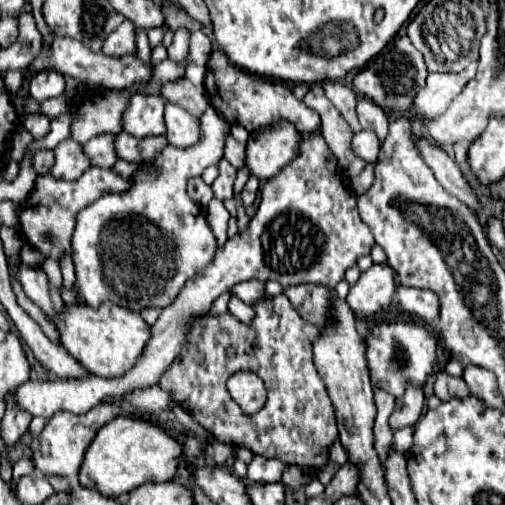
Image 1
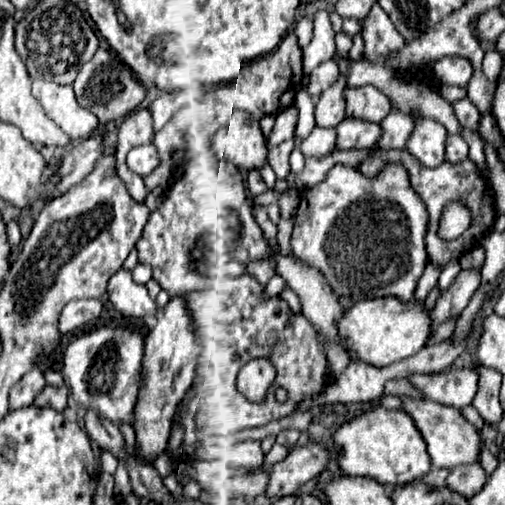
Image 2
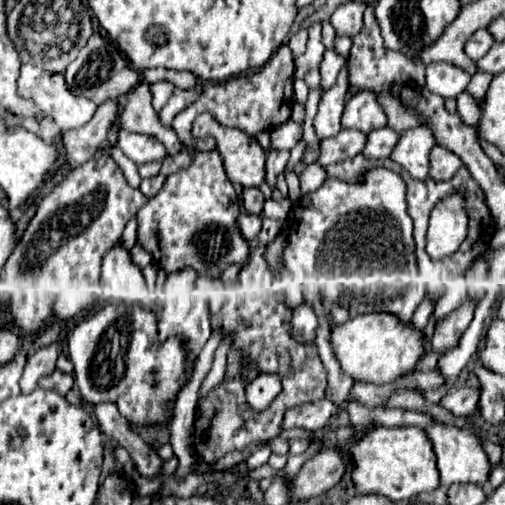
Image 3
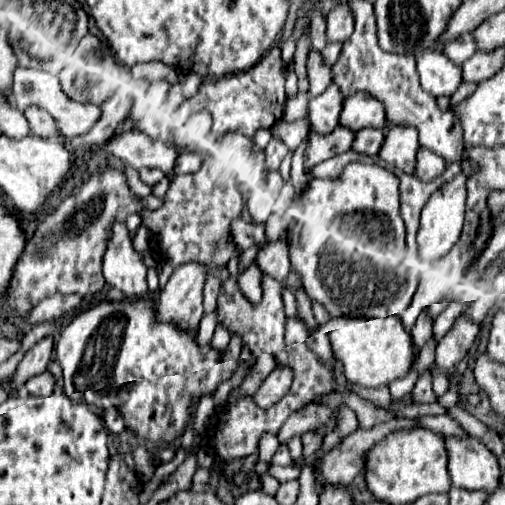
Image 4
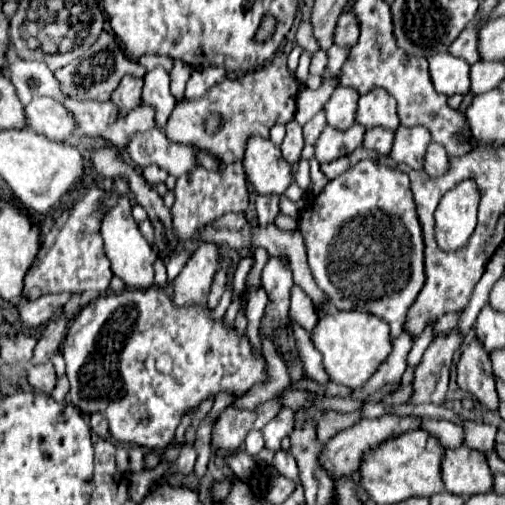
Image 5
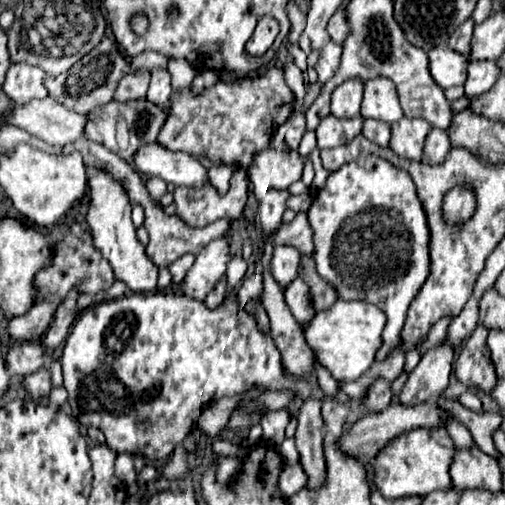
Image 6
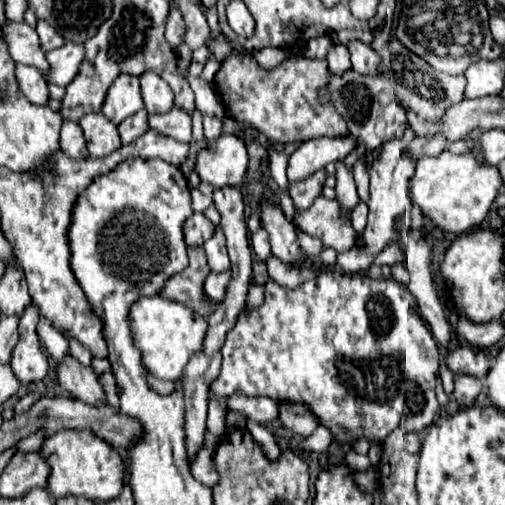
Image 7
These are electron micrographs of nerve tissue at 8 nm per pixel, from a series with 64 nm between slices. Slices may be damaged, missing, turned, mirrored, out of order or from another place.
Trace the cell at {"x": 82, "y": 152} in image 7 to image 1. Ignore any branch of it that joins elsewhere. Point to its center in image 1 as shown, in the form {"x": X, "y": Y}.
{"x": 42, "y": 160}

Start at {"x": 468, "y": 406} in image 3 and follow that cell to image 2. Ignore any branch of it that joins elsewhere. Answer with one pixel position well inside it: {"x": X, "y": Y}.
{"x": 458, "y": 389}

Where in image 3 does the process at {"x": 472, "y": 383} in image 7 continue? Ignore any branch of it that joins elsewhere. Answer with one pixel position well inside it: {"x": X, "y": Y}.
{"x": 62, "y": 383}

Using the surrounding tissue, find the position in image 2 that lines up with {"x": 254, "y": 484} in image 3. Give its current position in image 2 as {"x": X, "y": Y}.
{"x": 248, "y": 471}

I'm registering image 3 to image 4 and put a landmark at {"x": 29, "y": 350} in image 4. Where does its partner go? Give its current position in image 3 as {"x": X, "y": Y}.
{"x": 41, "y": 346}

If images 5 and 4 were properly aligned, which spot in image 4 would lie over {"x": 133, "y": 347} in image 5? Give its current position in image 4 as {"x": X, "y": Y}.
{"x": 127, "y": 351}

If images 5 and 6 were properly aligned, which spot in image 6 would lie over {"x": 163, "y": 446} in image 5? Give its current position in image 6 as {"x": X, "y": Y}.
{"x": 161, "y": 453}

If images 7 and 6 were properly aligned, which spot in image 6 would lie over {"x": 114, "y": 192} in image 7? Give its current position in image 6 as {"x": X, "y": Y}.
{"x": 391, "y": 195}

